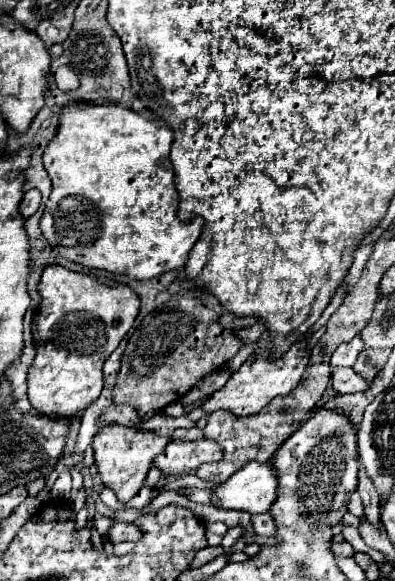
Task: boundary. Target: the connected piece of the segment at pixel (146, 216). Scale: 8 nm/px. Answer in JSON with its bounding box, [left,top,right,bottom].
[41,104,203,280]

